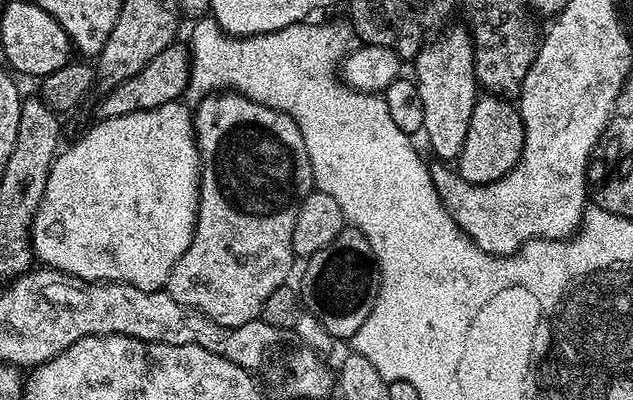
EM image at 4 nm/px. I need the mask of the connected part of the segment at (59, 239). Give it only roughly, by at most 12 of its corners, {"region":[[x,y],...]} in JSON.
{"region":[[194,113],[97,120],[52,162],[41,266],[160,291],[200,206]]}

